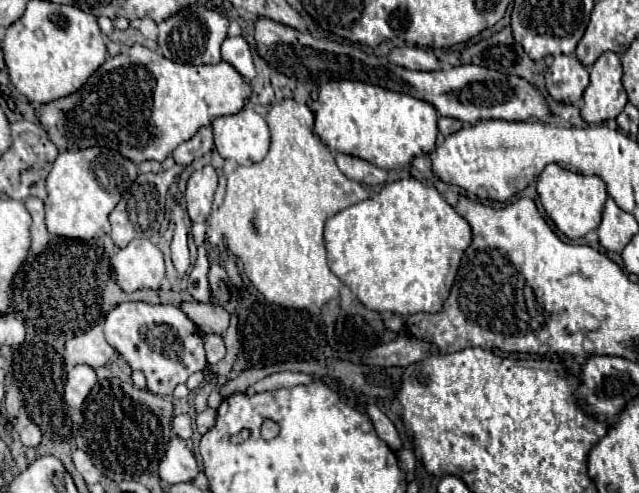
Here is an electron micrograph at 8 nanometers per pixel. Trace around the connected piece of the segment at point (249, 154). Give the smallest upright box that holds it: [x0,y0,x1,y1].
[211,104,267,166]

